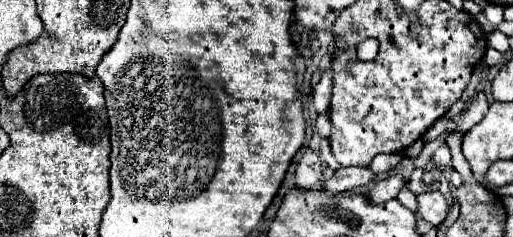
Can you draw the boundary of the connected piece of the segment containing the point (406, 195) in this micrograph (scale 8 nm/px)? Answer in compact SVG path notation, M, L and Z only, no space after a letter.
M406 185L400 190L400 193L397 196L398 200L412 212L416 212L418 208L416 196L412 193Z

